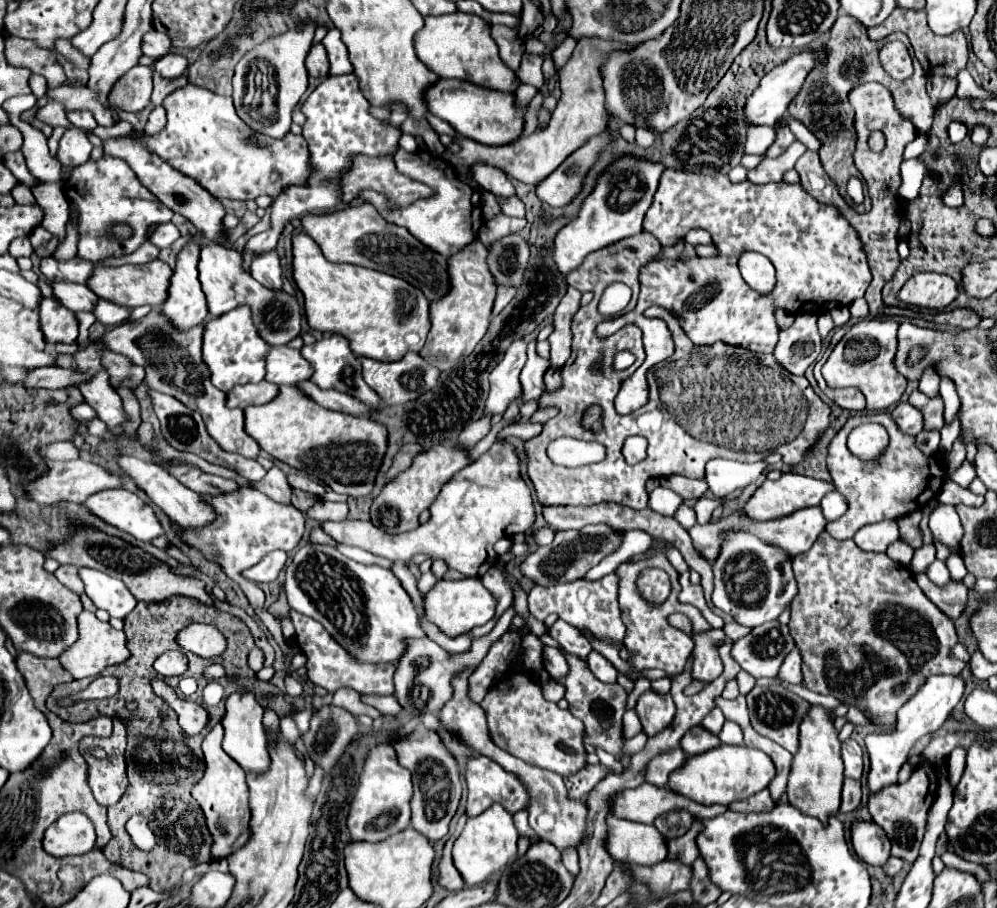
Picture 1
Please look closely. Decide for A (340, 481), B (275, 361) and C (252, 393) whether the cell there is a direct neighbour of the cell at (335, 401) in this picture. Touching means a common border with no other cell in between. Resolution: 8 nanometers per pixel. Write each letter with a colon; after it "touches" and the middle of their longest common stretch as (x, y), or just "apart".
A: touches (326, 407)
B: touches (302, 380)
C: apart

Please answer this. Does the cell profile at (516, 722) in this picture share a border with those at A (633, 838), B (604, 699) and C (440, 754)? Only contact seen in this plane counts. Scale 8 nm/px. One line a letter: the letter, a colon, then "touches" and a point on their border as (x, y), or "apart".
A: apart
B: touches (582, 724)
C: apart

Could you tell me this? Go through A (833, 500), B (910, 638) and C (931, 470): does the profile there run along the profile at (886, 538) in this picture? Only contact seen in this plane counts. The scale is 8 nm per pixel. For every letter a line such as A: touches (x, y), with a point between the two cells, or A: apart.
A: apart
B: touches (866, 551)
C: touches (873, 523)

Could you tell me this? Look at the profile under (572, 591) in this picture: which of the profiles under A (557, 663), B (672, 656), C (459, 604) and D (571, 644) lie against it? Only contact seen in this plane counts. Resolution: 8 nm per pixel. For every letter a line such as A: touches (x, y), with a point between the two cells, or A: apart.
A: apart
B: touches (619, 607)
C: apart
D: touches (569, 623)

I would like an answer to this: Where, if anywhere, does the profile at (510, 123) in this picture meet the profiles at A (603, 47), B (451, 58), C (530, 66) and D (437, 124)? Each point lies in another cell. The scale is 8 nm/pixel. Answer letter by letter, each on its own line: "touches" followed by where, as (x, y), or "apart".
A: touches (490, 145)
B: touches (477, 85)
C: apart
D: touches (447, 123)

